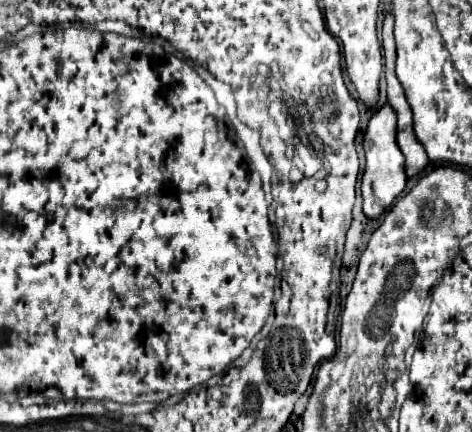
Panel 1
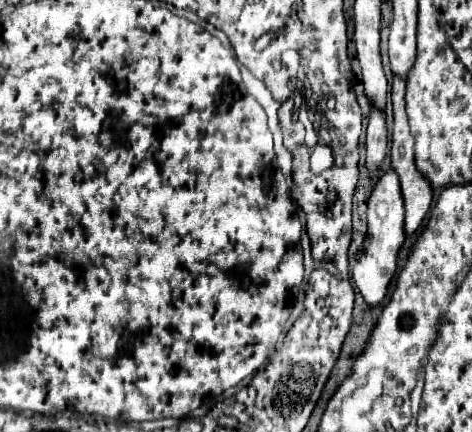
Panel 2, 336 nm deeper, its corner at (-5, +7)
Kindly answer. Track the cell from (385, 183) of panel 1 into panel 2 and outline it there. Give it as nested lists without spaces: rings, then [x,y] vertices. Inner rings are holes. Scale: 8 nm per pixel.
[[[387,170],[375,184],[369,202],[367,202],[367,238],[365,238],[365,246],[363,246],[363,256],[361,260],[355,264],[353,268],[353,280],[355,286],[359,288],[361,296],[365,298],[365,302],[369,306],[377,306],[385,294],[387,294],[387,286],[395,274],[397,268],[397,254],[399,248],[405,240],[405,208],[403,208],[403,196],[401,196],[401,186],[399,186],[399,176],[395,174],[395,170]]]

